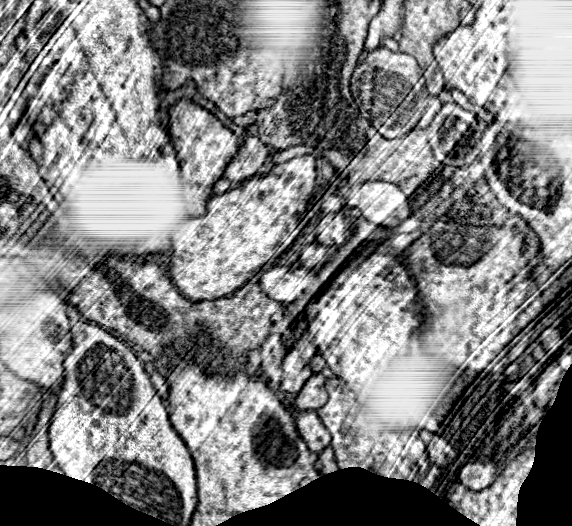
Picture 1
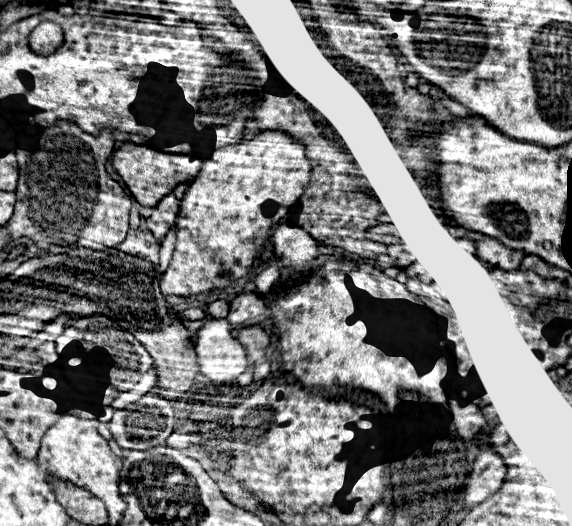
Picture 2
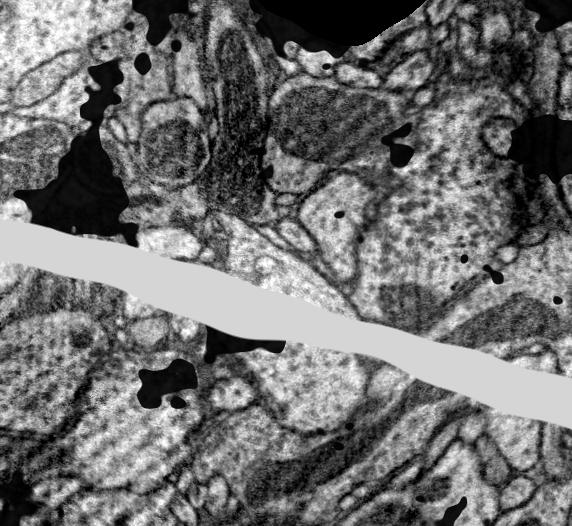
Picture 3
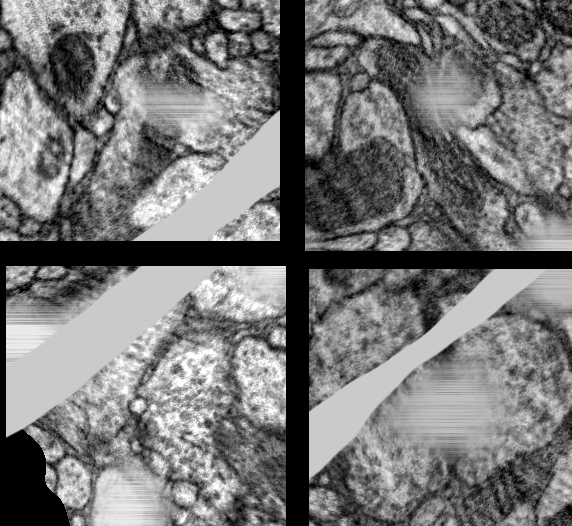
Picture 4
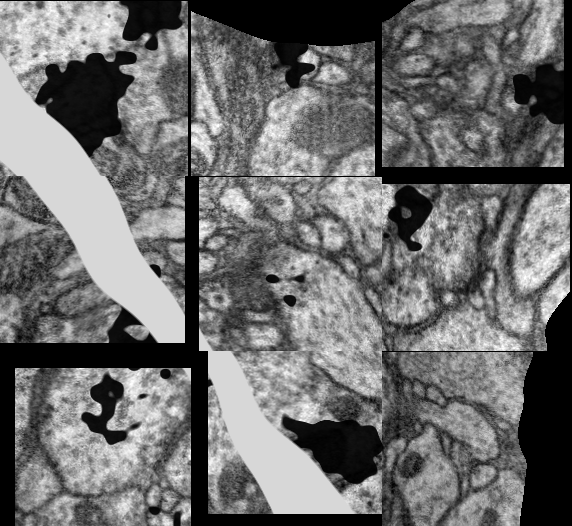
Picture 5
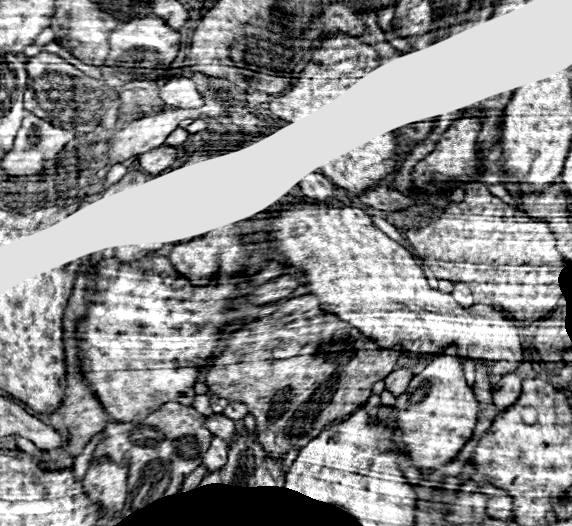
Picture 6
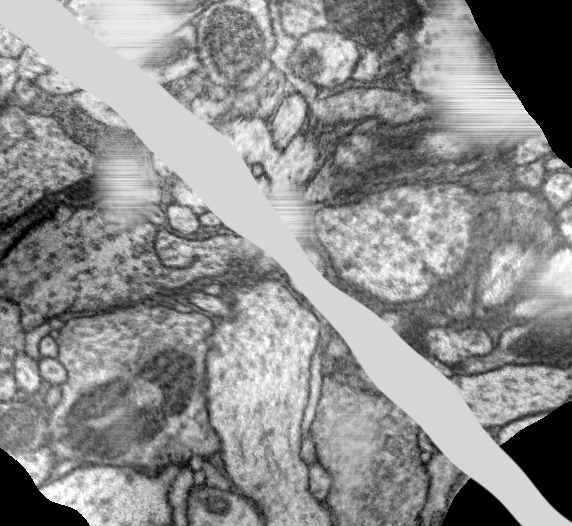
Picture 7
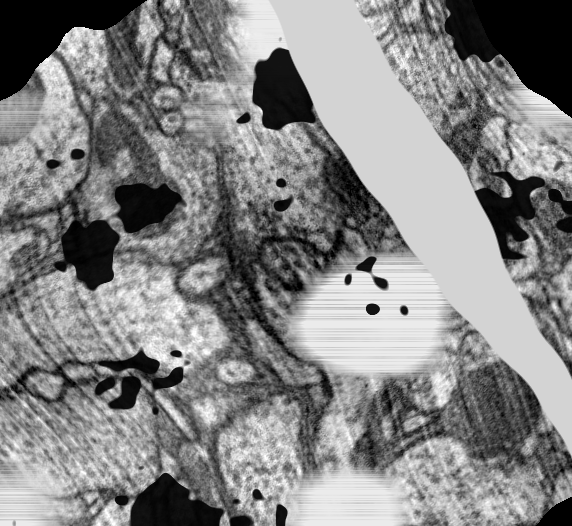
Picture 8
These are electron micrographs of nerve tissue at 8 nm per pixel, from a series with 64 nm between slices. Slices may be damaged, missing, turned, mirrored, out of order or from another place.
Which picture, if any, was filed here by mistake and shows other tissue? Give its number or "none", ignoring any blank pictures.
none

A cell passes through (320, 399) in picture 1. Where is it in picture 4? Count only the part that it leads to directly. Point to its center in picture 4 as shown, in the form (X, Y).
(233, 19)

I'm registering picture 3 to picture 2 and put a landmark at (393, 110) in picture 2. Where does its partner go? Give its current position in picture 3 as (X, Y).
(329, 475)

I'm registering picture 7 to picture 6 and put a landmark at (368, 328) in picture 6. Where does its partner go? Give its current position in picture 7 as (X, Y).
(217, 391)

